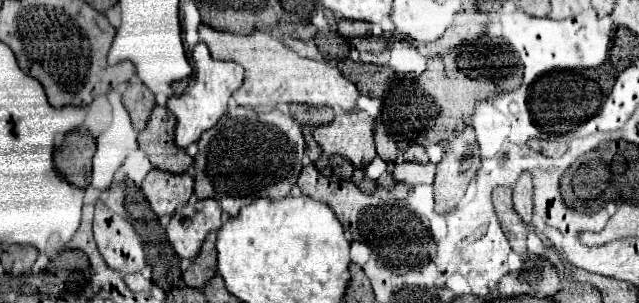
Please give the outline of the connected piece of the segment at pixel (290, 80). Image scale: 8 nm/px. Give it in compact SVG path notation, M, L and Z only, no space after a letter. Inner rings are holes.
M202 25L200 39L208 45L212 59L232 59L246 69L244 83L234 93L234 101L242 107L258 111L276 107L278 103L306 103L314 107L340 107L346 113L356 109L360 91L332 63L324 59L306 59L268 33L256 31L252 35L234 35Z

